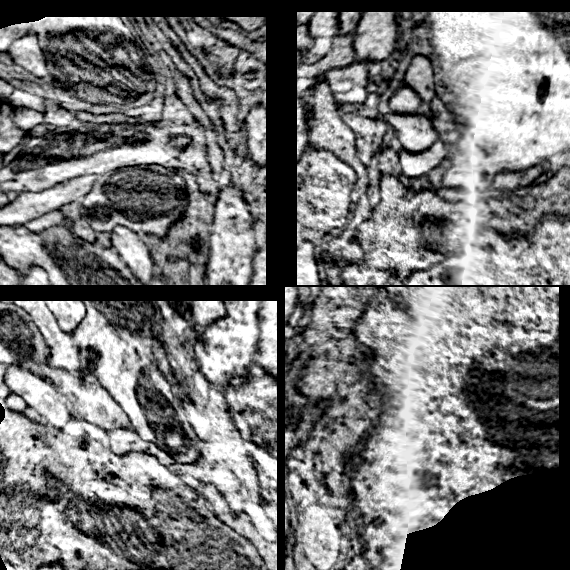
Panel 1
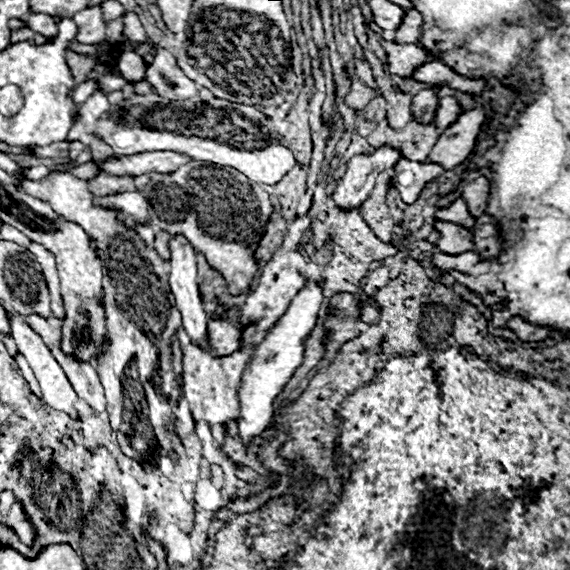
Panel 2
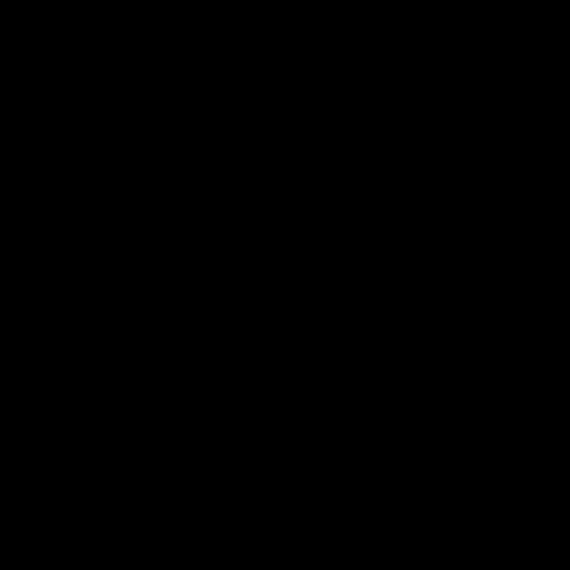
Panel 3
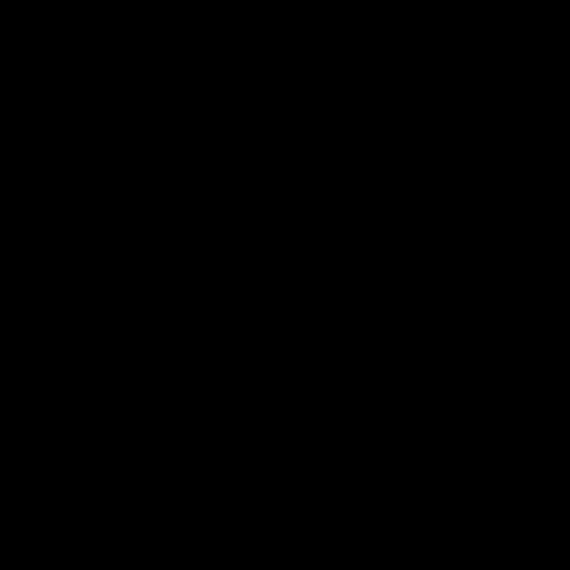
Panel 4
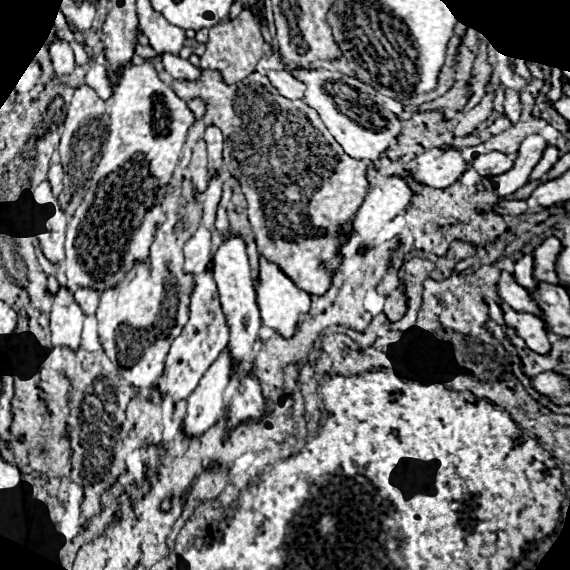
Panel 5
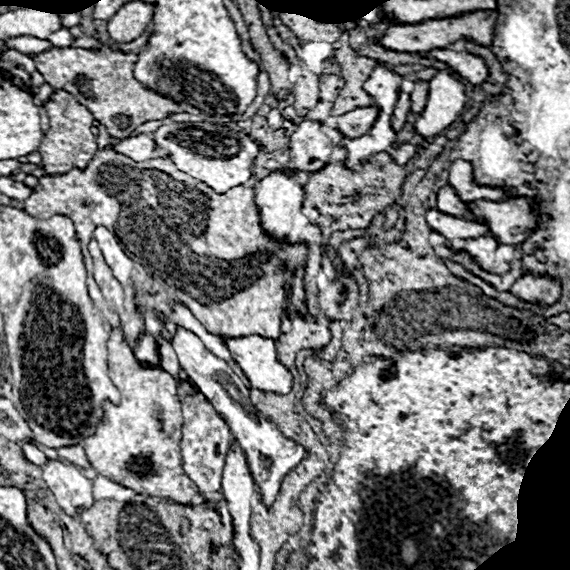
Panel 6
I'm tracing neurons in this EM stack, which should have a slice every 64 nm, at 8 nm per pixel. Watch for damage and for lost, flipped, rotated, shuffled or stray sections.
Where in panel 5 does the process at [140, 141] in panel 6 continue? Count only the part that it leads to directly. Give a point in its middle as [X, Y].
[285, 84]

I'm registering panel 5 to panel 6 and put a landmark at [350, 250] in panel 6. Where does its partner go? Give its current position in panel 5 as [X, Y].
[426, 271]

